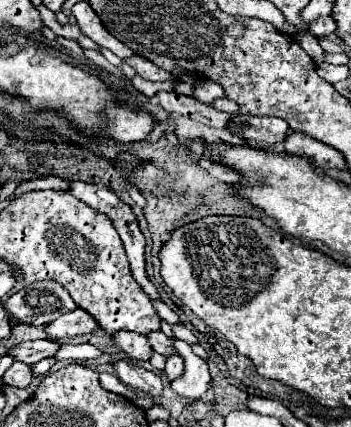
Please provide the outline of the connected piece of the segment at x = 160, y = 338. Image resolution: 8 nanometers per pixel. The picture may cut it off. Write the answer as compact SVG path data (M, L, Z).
M155 331L155 333L149 333L147 335L147 339L151 341L149 345L153 347L153 351L157 351L157 353L161 353L161 355L169 355L171 351L167 351L167 347L169 347L169 337L165 335L165 333L161 333L161 331Z

